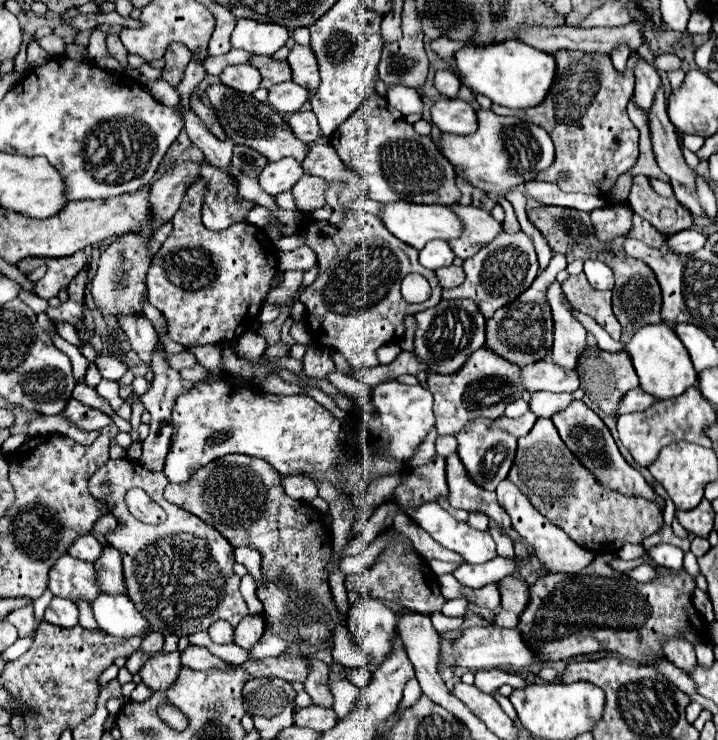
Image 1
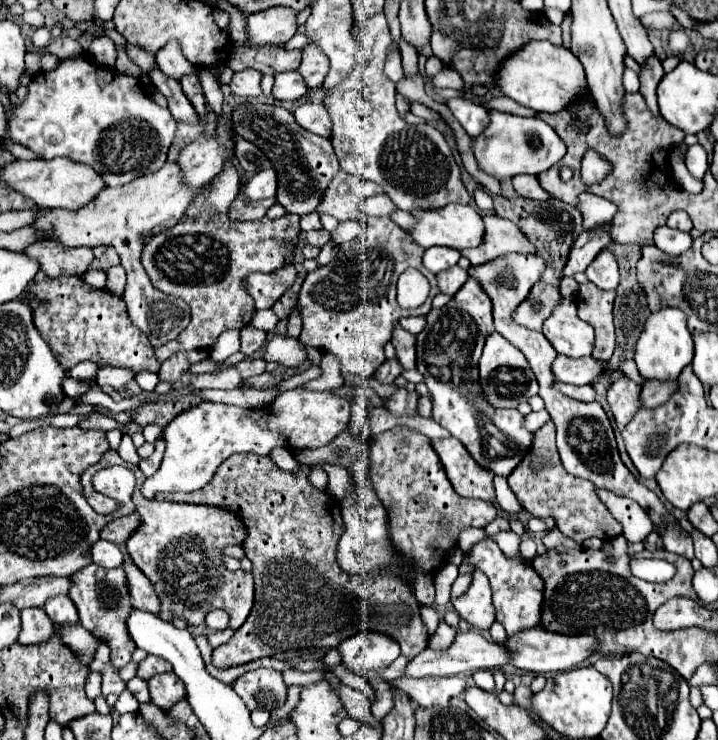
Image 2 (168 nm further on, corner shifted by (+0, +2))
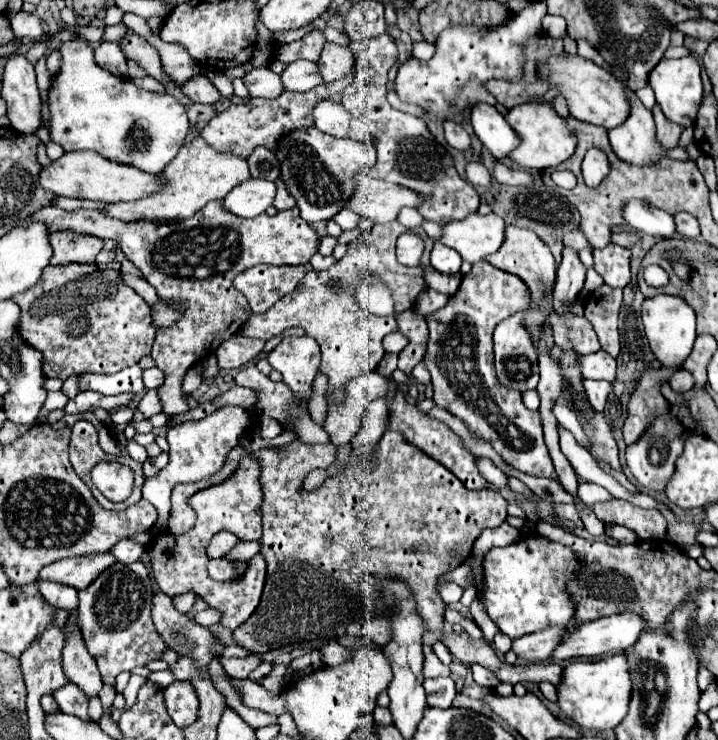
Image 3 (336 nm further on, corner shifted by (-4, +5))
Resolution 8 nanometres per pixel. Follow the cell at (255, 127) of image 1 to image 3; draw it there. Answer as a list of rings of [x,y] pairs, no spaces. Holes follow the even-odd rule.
[[[308,127],[280,139],[276,157],[280,159],[282,179],[298,201],[302,219],[314,223],[328,221],[346,207],[356,191],[356,175],[376,165],[376,147],[352,139],[336,139],[316,127]]]

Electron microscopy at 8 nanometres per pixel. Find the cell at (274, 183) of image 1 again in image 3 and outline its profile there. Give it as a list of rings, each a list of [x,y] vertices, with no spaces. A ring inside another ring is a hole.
[[[248,179],[248,183],[234,187],[228,197],[224,197],[224,211],[236,217],[256,217],[264,213],[276,195],[276,185],[266,179]]]

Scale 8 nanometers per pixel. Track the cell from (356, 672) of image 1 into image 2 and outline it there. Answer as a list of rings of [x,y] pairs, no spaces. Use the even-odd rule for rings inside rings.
[[[466,676],[450,678],[398,678],[388,682],[390,688],[404,690],[418,706],[448,706],[450,698],[466,688]]]

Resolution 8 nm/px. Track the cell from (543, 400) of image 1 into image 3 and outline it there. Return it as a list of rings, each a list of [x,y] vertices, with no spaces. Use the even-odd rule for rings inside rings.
[[[588,379],[588,381],[584,381],[584,387],[586,387],[586,395],[588,395],[590,405],[596,411],[602,411],[608,395],[612,393],[612,383],[610,381],[590,381]]]

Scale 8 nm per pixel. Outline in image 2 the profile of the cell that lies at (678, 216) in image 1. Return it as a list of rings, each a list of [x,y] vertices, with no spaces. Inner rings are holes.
[[[672,212],[668,218],[668,226],[682,230],[682,232],[690,232],[692,230],[692,220],[688,218],[686,212]]]

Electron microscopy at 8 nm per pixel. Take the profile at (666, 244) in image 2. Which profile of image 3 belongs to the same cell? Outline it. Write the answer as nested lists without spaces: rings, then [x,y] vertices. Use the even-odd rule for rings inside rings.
[[[630,199],[624,205],[622,217],[632,229],[646,233],[646,235],[652,235],[652,237],[670,239],[676,233],[672,215],[668,215],[662,209],[652,207],[650,203],[640,201],[640,199]]]

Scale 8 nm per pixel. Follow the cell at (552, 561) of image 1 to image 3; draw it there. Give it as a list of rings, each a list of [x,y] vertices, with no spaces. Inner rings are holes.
[[[476,457],[476,465],[478,465],[478,471],[480,475],[496,489],[504,487],[508,483],[508,477],[502,473],[500,467],[496,467],[488,457]]]

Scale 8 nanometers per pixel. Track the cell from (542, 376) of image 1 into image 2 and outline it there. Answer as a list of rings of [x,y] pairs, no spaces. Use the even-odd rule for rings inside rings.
[[[560,354],[552,364],[552,374],[556,382],[590,384],[600,372],[602,372],[602,366],[592,356],[568,358]]]

